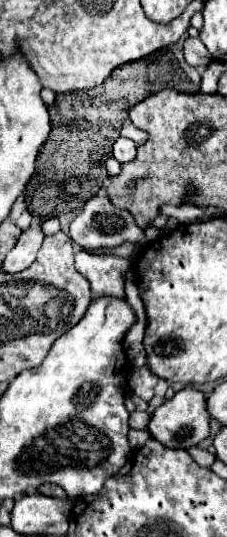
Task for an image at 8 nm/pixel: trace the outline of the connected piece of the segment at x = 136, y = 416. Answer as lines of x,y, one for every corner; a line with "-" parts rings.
135,410
135,412
131,414
131,418
129,418
129,426
131,426
131,428
137,428
137,430
147,430
149,420
151,420
151,418
149,418
147,412

